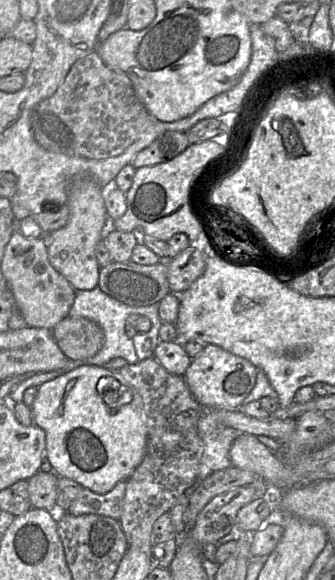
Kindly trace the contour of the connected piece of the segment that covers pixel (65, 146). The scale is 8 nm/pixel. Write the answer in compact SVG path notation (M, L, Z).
M97 51L78 59L56 92L33 109L30 122L35 140L44 149L73 157L106 159L122 154L154 121L126 74L107 66Z

